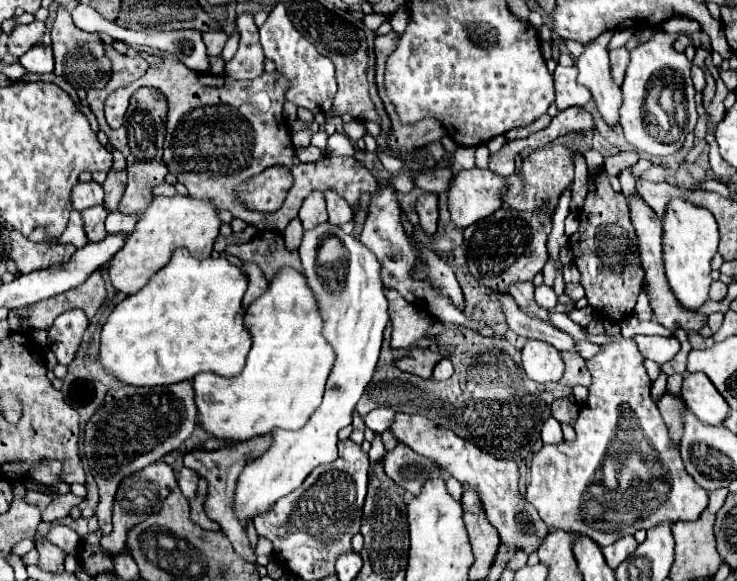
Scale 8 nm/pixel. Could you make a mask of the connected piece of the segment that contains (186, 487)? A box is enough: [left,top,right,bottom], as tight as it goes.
[179,467,199,499]

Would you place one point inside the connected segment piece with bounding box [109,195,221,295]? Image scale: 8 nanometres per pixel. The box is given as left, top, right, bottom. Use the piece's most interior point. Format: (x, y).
(168, 223)

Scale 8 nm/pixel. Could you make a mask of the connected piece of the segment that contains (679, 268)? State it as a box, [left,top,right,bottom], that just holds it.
[663,199,719,311]

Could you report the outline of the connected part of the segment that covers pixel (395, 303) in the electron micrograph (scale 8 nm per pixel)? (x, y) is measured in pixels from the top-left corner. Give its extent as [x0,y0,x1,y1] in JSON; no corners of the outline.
[383,287,431,349]

